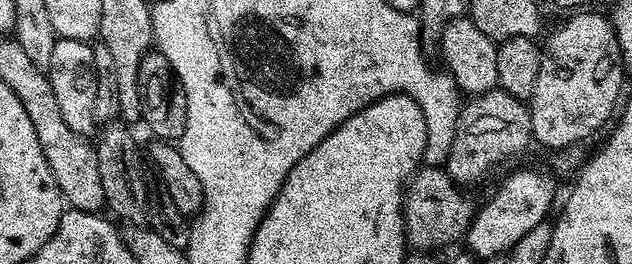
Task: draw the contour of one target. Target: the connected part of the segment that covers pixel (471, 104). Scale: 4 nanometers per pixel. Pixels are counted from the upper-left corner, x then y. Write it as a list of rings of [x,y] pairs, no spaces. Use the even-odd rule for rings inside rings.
[[[496,88],[487,93],[471,96],[461,106],[456,119],[456,135],[450,148],[450,156],[444,168],[459,187],[474,185],[482,181],[501,161],[513,153],[522,153],[532,145],[534,132],[530,122],[530,110],[520,98],[514,98],[508,91]]]

